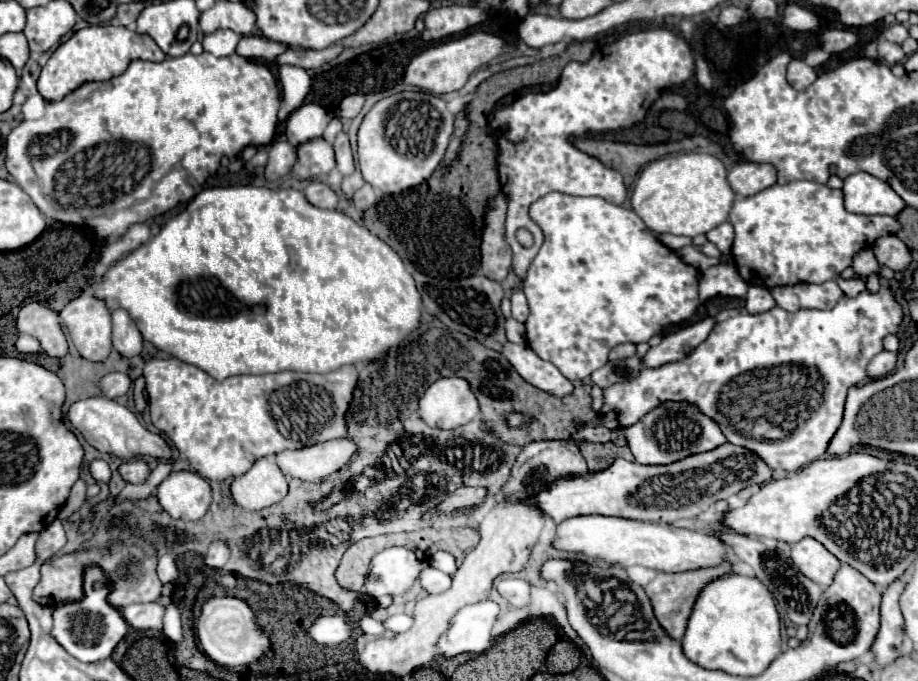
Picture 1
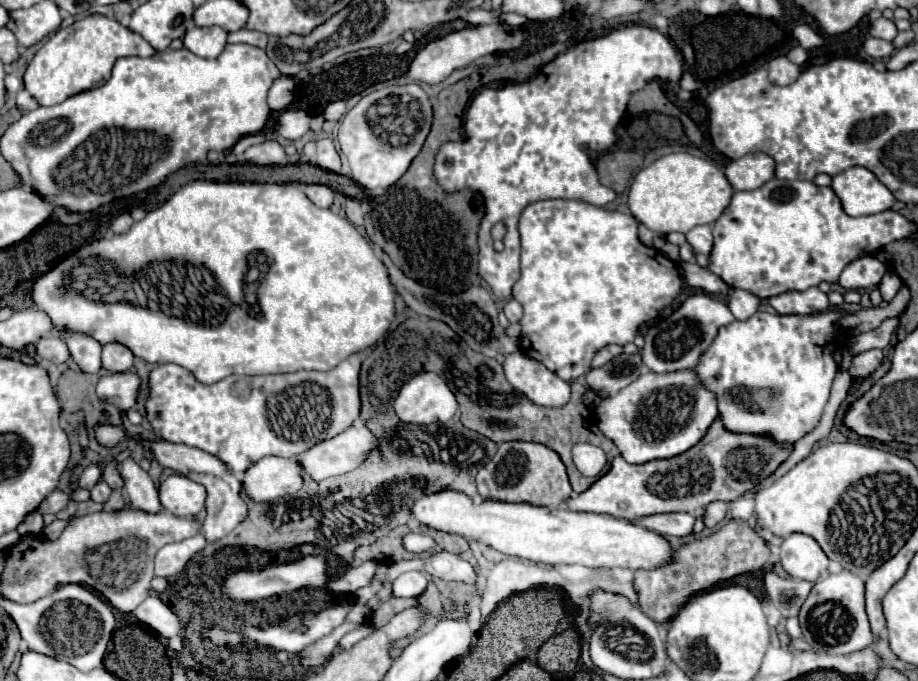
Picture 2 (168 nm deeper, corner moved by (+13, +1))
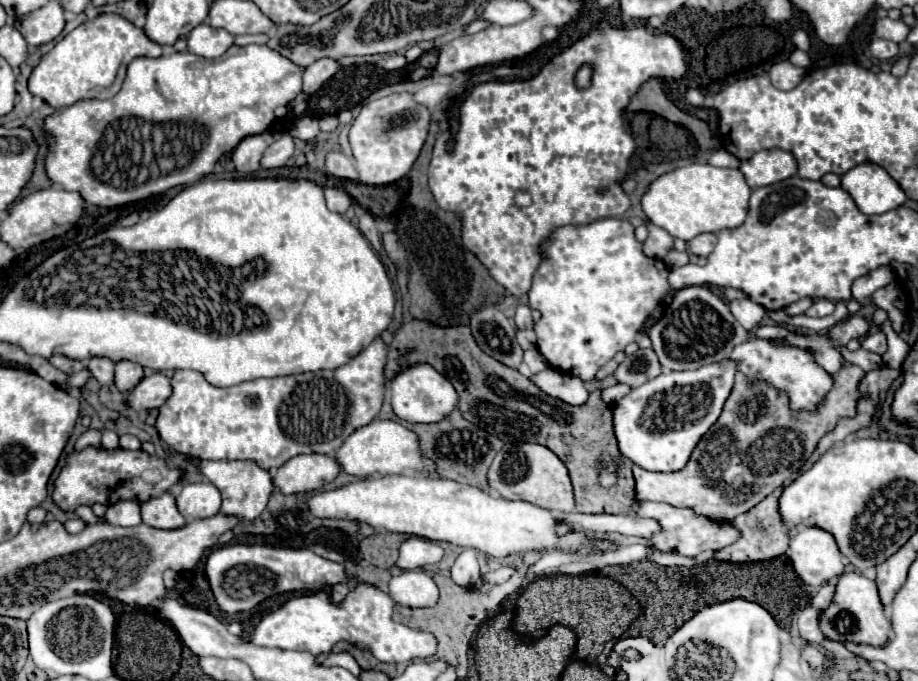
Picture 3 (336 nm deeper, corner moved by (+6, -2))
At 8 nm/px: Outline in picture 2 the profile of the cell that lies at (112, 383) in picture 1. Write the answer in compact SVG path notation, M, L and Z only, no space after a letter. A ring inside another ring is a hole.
M119 372L103 376L97 384L97 396L103 402L117 406L119 410L127 412L135 406L141 388L141 378L135 372Z

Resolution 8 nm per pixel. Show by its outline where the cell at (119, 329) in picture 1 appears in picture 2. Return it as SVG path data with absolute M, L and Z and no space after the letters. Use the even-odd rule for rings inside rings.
M111 342L103 346L103 368L109 372L127 372L133 366L133 352L123 344Z

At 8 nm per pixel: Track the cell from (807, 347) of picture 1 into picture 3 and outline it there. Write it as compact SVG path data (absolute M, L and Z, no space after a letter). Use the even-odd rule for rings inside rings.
M748 333L748 339L744 343L740 343L740 347L732 349L730 359L736 361L736 369L746 375L748 383L766 381L768 385L776 387L778 391L784 391L788 395L790 407L794 411L818 411L820 403L824 403L828 391L834 385L832 375L826 373L816 363L812 353L804 351L802 347L790 345L786 339L782 339L774 345L772 339L760 339L754 333Z

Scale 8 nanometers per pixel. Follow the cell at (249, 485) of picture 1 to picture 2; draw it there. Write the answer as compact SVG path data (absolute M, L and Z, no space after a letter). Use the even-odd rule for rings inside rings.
M267 456L243 474L245 492L255 502L291 496L303 488L303 468L295 458Z

